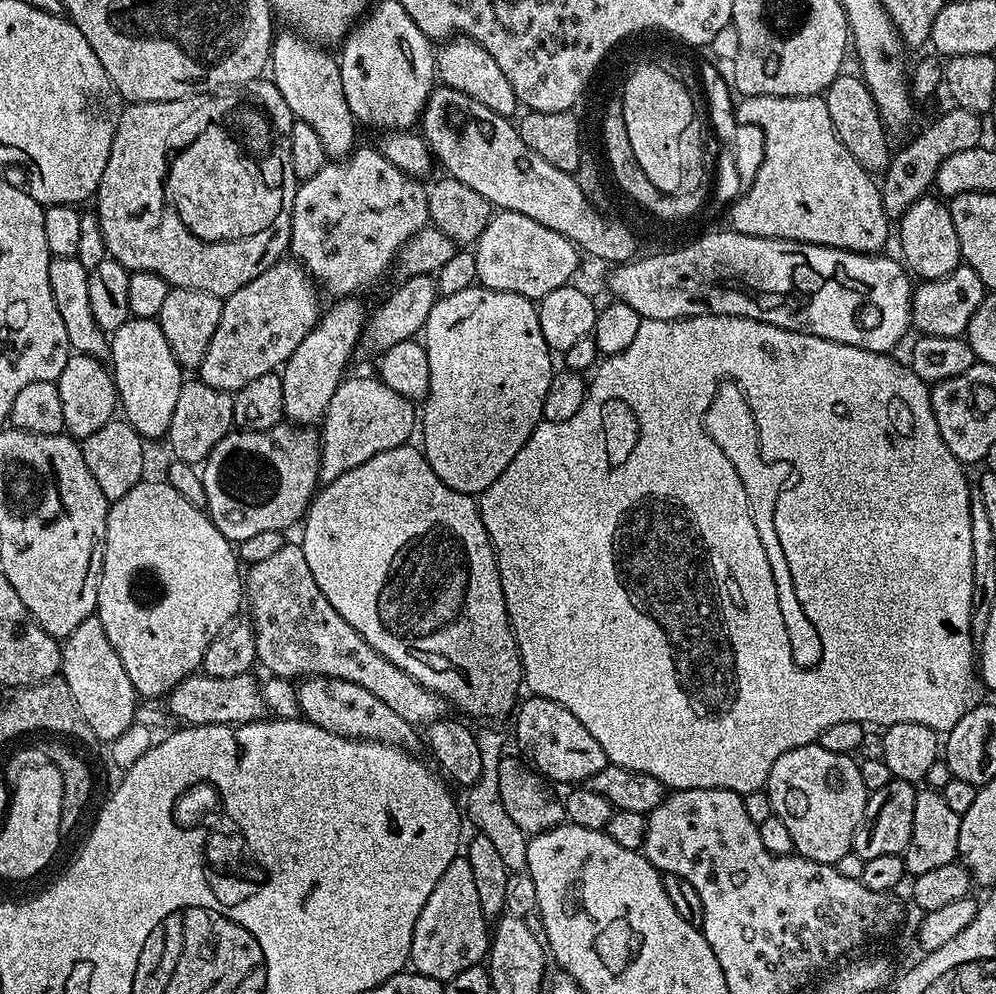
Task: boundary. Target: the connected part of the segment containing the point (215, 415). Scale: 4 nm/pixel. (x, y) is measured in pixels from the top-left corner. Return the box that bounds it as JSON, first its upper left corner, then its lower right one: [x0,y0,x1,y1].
[166,378,234,466]

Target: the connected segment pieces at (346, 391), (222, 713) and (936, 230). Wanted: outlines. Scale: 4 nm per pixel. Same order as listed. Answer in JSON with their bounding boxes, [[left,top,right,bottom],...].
[[318,376,418,484],[166,673,265,726],[898,194,962,281]]

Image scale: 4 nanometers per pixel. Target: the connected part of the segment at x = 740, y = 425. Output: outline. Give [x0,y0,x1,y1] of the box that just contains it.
[704,382,822,668]

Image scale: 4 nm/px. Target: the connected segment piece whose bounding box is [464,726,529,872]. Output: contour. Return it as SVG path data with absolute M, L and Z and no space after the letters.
M486 726L476 731L475 742L481 753L482 770L478 781L469 787L468 802L464 805L464 812L469 820L476 826L479 833L486 835L492 841L495 849L504 860L509 871L523 871L526 867L526 850L528 849L528 836L523 830L516 826L502 804L500 788L498 788L498 764L505 755L506 734L500 728Z

